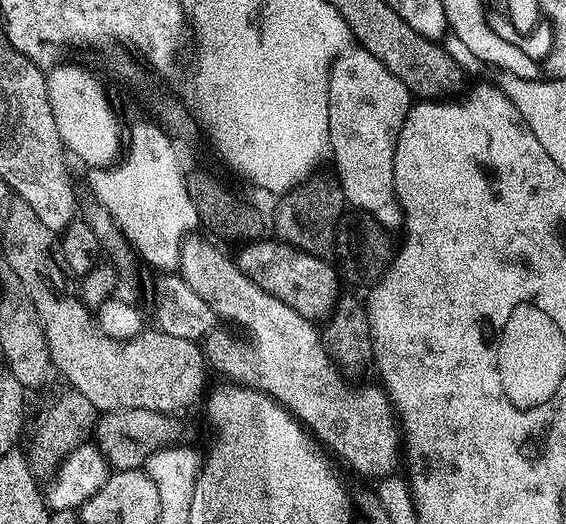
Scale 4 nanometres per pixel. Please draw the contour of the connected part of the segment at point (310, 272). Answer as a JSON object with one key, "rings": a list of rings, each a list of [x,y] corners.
{"rings":[[[277,237],[252,239],[239,247],[242,248],[236,254],[238,268],[242,270],[244,277],[248,277],[248,281],[260,285],[264,293],[284,301],[284,305],[296,309],[296,313],[311,321],[325,320],[334,310],[340,294],[340,275],[333,262],[326,263],[330,261],[323,256],[304,253]]]}

